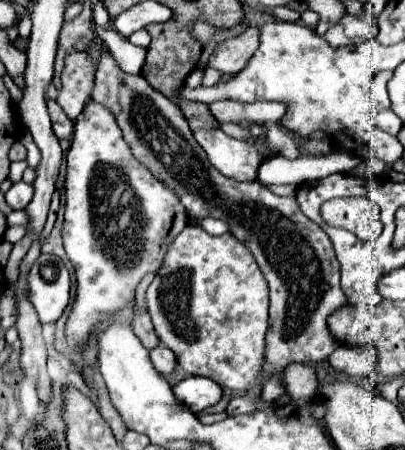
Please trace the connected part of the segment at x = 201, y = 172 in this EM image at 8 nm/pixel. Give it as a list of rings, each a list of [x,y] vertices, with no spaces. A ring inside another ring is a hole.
[[[105,46],[99,48],[99,54],[101,54],[101,58],[99,58],[95,90],[93,90],[91,98],[95,102],[101,102],[103,106],[109,106],[109,110],[113,110],[117,124],[123,130],[123,138],[129,144],[133,156],[143,166],[147,166],[155,178],[161,178],[161,182],[165,182],[165,186],[169,186],[171,190],[175,190],[179,194],[189,216],[193,216],[197,220],[203,220],[207,216],[225,220],[229,224],[229,232],[251,250],[257,264],[261,266],[261,272],[269,282],[269,298],[271,298],[263,382],[269,378],[269,374],[273,370],[283,370],[291,362],[315,364],[319,360],[329,358],[329,354],[339,344],[335,342],[335,338],[331,336],[331,332],[327,328],[327,316],[333,310],[347,304],[347,298],[339,286],[339,262],[333,254],[333,246],[331,246],[327,234],[315,222],[309,222],[309,218],[305,218],[305,214],[301,214],[295,198],[281,198],[257,182],[237,182],[237,180],[225,178],[219,170],[215,170],[209,164],[205,150],[201,150],[201,146],[197,146],[197,140],[193,140],[189,124],[175,102],[171,102],[167,96],[163,96],[161,92],[151,88],[151,84],[141,74],[123,72],[117,66],[113,54]]]

